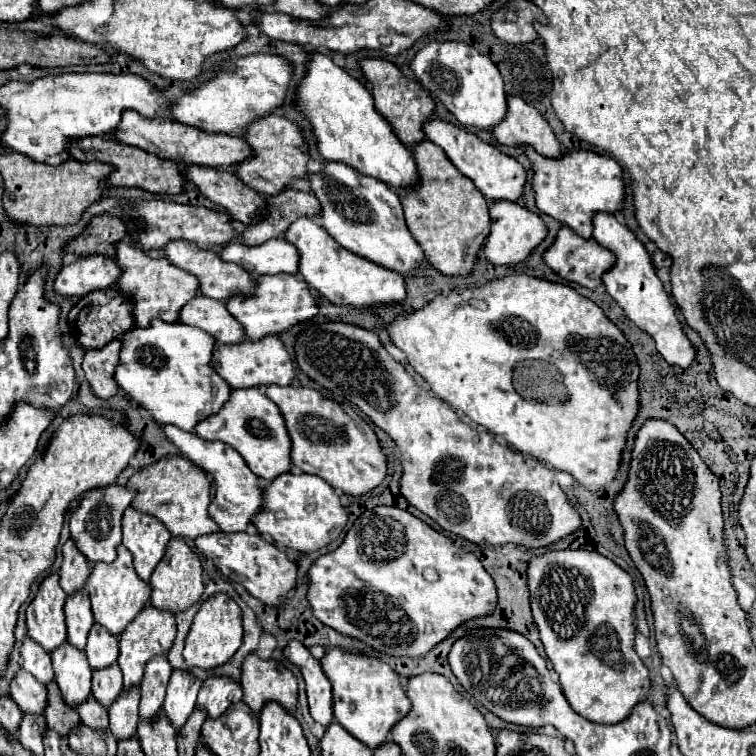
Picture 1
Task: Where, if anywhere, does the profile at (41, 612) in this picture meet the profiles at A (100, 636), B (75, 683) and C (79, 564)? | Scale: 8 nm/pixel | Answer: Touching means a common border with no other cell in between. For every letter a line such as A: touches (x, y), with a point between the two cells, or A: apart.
A: apart
B: touches (58, 647)
C: touches (60, 585)

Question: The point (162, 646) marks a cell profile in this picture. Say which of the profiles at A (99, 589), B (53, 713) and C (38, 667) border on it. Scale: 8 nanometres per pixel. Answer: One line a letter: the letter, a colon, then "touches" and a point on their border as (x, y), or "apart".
A: touches (133, 620)
B: apart
C: apart

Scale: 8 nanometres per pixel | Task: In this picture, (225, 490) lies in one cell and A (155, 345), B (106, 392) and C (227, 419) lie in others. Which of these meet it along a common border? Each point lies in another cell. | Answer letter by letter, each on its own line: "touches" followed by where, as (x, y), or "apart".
A: touches (177, 427)
B: apart
C: touches (231, 447)

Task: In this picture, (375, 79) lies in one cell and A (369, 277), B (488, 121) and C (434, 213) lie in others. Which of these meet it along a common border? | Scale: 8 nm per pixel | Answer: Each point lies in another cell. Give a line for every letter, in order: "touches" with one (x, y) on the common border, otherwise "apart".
A: apart
B: touches (426, 90)
C: touches (416, 141)

